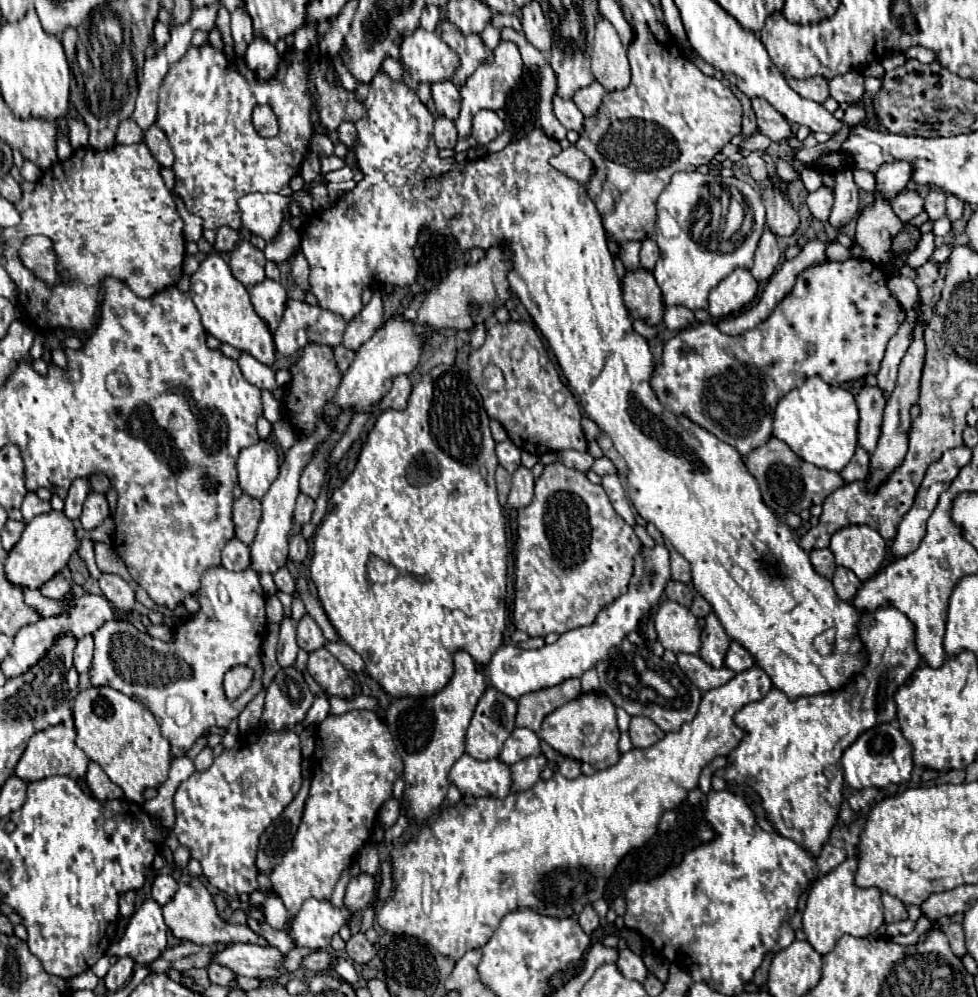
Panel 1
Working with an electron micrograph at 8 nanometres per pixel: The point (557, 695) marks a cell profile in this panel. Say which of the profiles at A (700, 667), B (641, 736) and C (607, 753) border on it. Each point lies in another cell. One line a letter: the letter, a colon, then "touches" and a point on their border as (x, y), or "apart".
A: apart
B: apart
C: touches (557, 708)

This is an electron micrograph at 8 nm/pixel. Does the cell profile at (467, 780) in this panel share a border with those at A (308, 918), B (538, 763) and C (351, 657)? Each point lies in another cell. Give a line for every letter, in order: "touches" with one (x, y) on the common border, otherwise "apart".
A: apart
B: touches (511, 778)
C: apart

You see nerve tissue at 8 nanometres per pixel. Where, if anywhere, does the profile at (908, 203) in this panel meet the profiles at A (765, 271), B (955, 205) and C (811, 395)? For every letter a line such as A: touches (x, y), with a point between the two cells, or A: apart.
A: apart
B: apart
C: apart

